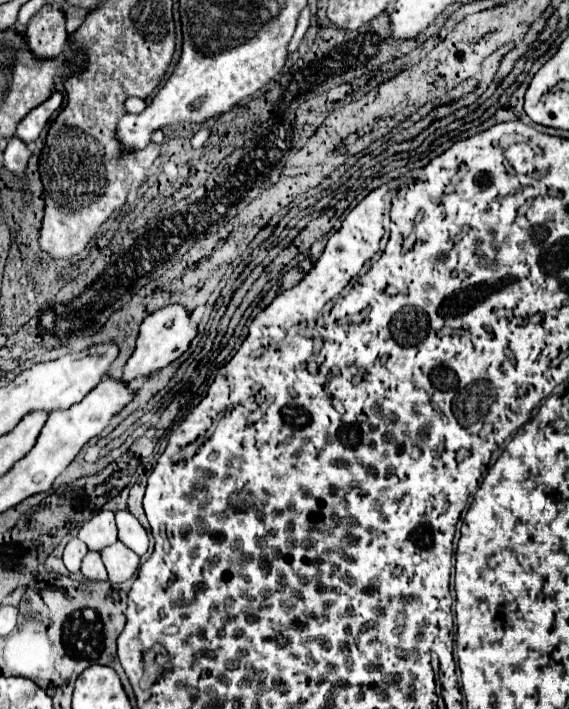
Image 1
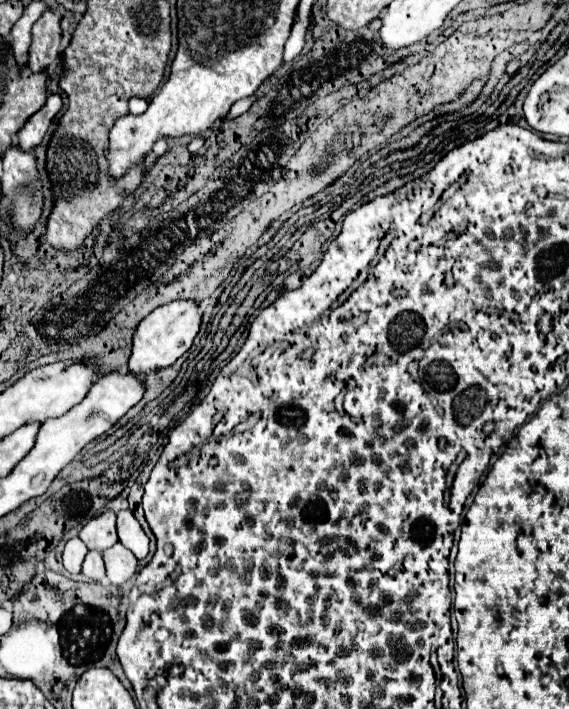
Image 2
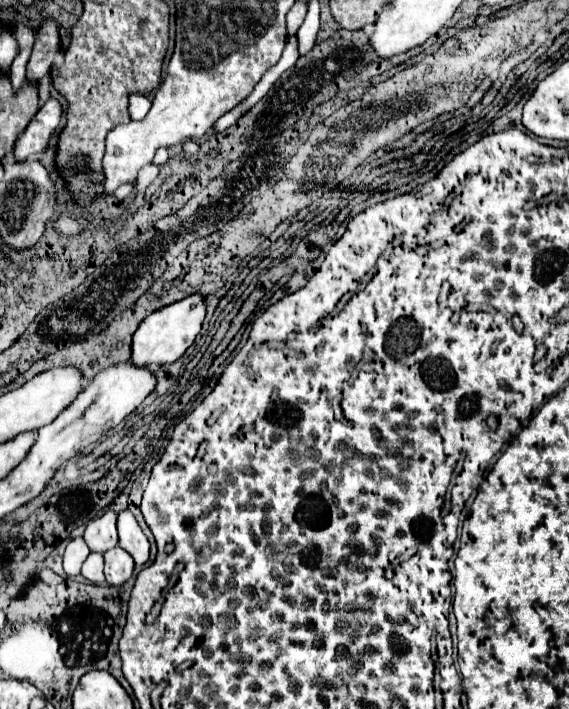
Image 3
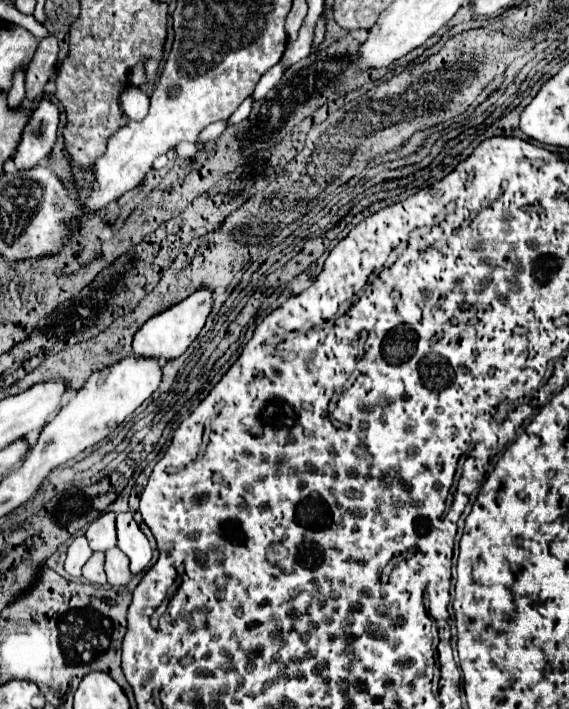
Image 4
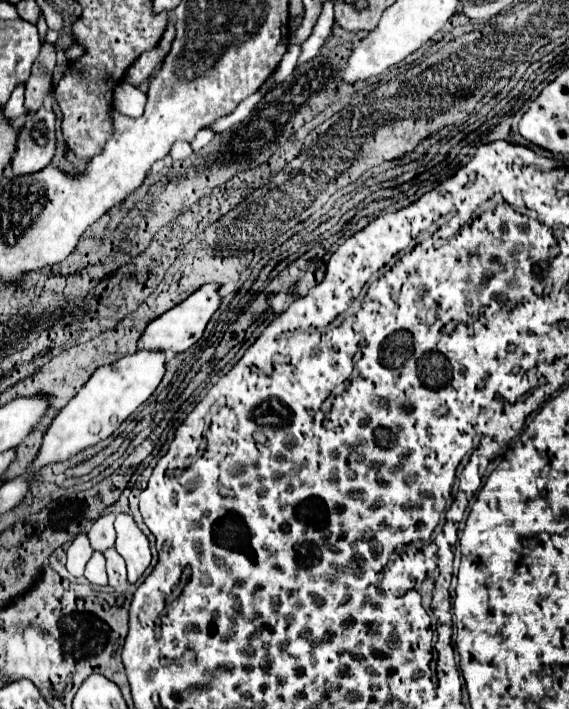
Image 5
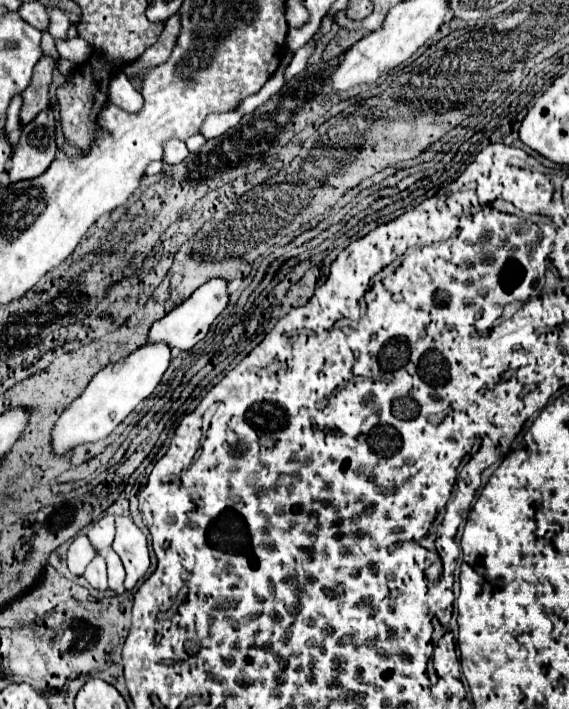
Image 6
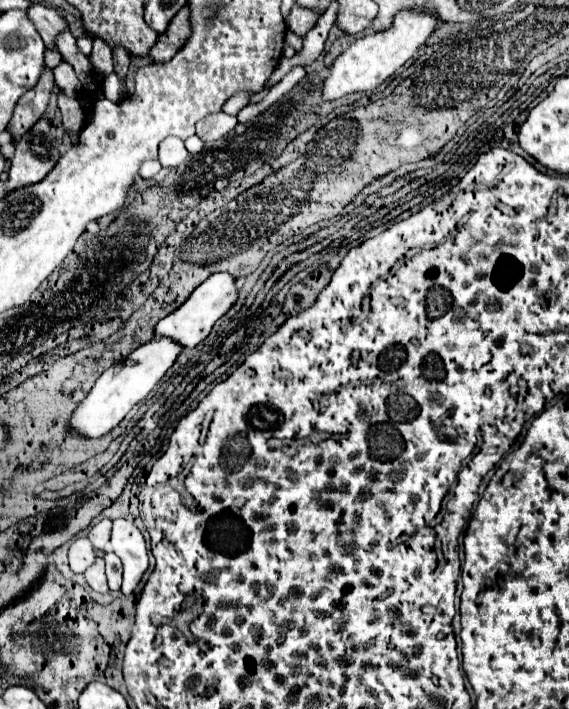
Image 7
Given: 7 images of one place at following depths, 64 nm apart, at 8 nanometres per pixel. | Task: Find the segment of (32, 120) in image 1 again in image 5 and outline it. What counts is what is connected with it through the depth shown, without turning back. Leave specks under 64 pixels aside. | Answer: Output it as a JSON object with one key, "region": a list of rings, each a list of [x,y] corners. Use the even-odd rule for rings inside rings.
{"region":[[[40,108],[24,124],[24,128],[20,130],[16,156],[12,158],[14,174],[32,174],[50,164],[56,150],[54,124],[56,114],[46,108]]]}

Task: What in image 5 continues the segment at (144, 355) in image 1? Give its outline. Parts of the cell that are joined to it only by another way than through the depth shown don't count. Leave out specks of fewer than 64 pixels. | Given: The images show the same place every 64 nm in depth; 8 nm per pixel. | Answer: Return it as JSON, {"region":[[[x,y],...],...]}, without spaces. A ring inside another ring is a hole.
{"region":[[[204,284],[202,288],[198,288],[194,294],[190,294],[184,302],[180,302],[178,306],[174,306],[172,310],[164,312],[162,316],[158,316],[156,320],[152,320],[146,330],[142,332],[140,340],[138,340],[138,348],[140,350],[160,350],[160,352],[174,352],[180,354],[184,350],[188,350],[204,332],[208,320],[212,318],[212,314],[218,310],[220,306],[220,296],[218,296],[218,286],[216,284]]]}

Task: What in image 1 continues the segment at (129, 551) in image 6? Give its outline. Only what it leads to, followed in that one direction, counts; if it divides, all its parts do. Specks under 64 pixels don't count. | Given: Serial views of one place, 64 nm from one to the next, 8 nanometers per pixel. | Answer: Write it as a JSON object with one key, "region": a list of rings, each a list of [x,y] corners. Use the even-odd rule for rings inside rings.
{"region":[[[128,510],[116,512],[116,526],[118,540],[134,550],[138,556],[144,556],[148,550],[148,532],[144,530],[144,526]]]}

